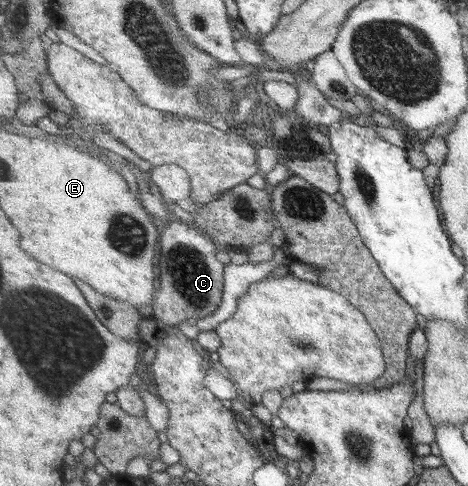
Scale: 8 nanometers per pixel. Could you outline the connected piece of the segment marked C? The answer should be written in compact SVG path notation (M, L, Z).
M173 219L167 229L161 234L161 257L159 259L160 283L154 294L153 318L170 327L178 327L178 324L189 318L199 321L202 318L212 316L221 306L225 293L225 265L218 262L216 254L220 247L213 239L202 233L196 227L181 220Z

